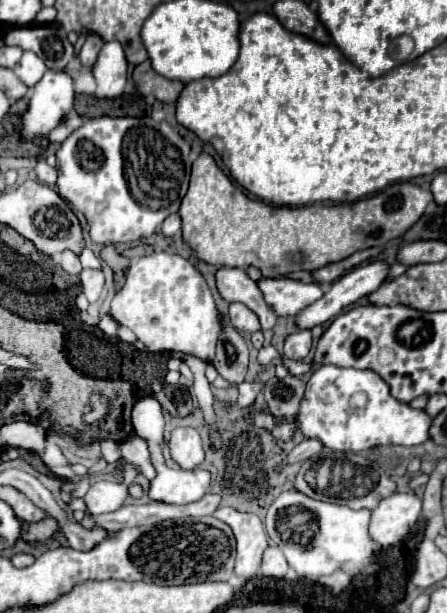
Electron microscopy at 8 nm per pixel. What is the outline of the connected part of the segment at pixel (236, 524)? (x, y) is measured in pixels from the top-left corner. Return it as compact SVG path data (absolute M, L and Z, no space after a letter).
M228 506L214 510L214 516L218 520L224 520L234 530L234 536L238 542L234 574L244 576L244 578L256 576L262 564L262 554L268 548L268 536L266 536L262 520L256 514L240 512Z

